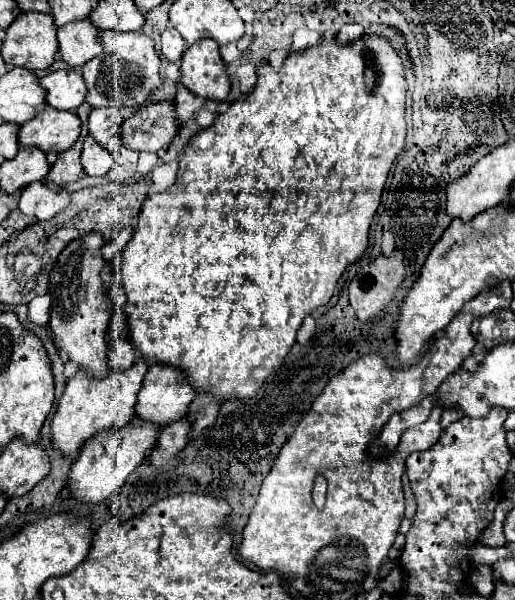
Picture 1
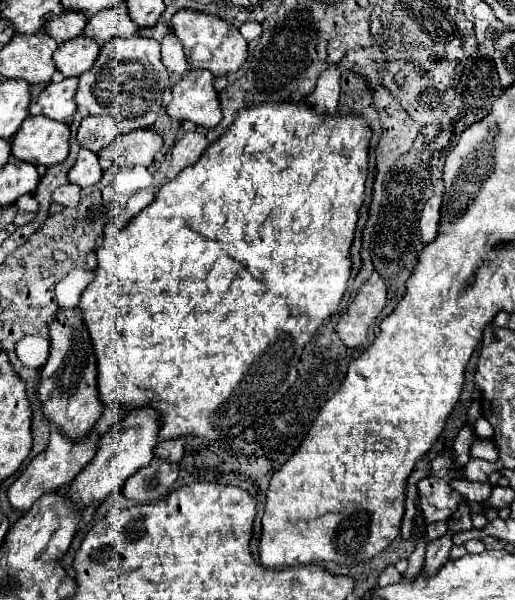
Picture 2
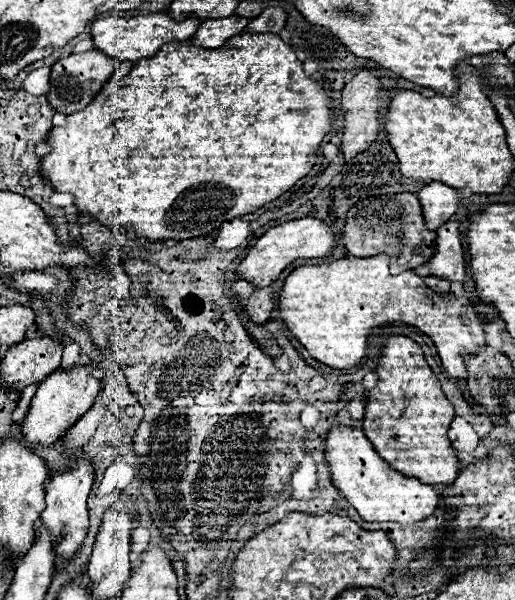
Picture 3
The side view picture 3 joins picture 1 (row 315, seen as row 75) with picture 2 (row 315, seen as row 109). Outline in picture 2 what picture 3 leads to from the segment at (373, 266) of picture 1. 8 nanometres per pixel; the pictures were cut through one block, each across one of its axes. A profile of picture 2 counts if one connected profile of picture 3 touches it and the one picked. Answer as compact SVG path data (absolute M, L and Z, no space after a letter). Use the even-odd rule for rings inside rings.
M382 276L376 282L366 280L360 286L354 302L342 314L340 322L336 324L336 332L340 334L346 346L354 348L366 340L368 328L374 324L374 320L386 306L386 292L388 290L386 290Z

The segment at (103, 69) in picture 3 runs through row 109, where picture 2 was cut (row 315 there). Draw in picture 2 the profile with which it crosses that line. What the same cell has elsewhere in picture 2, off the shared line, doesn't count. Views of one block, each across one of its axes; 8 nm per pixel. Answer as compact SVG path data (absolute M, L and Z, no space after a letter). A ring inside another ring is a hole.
M78 308L58 310L50 322L50 356L42 368L38 398L42 400L44 416L74 440L84 438L104 410L98 396L98 366L92 338Z

